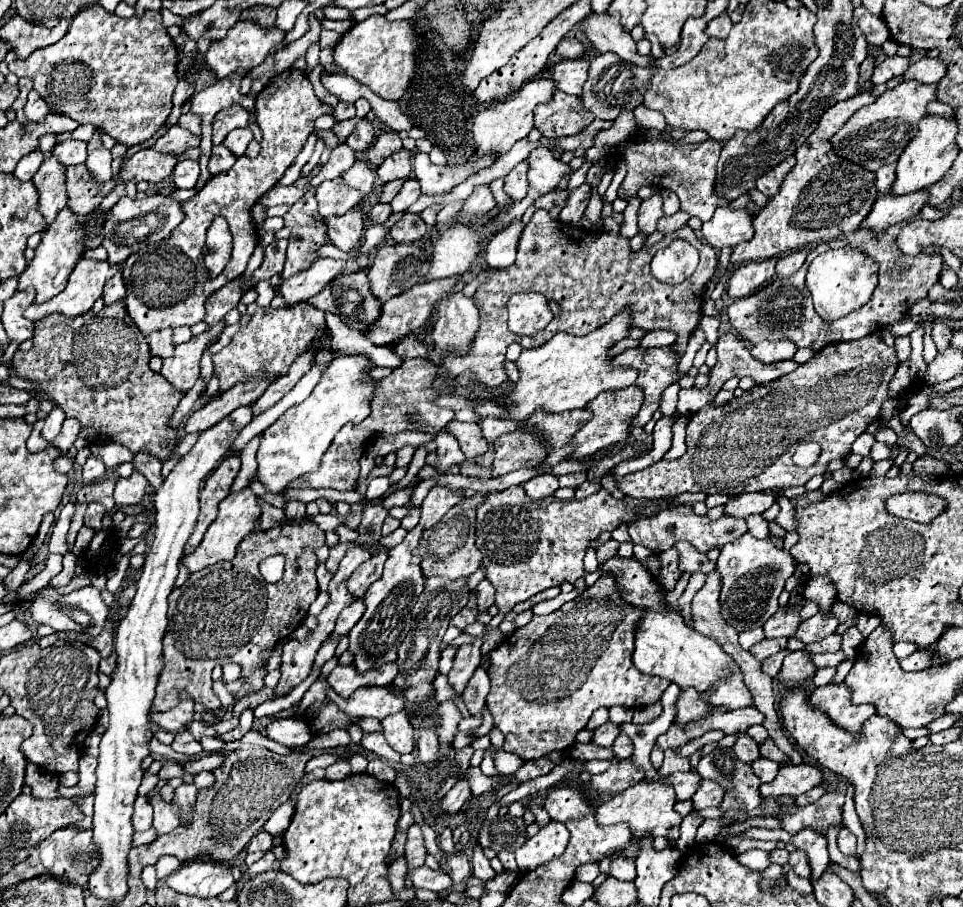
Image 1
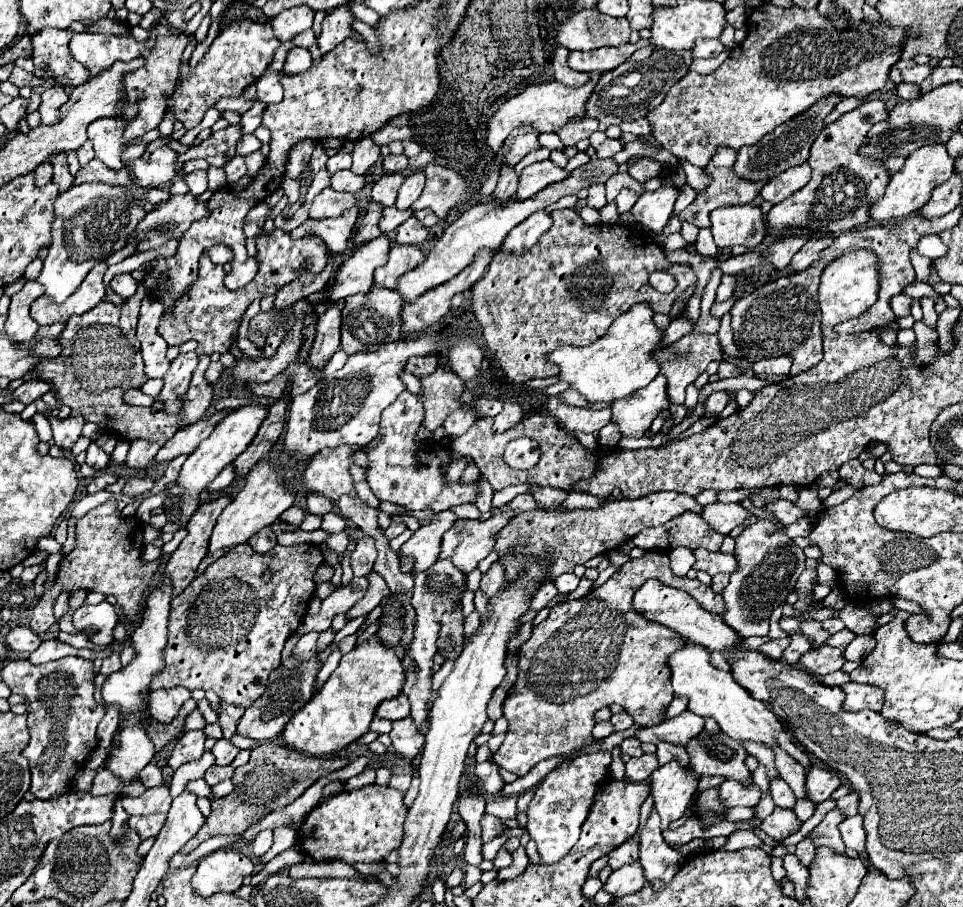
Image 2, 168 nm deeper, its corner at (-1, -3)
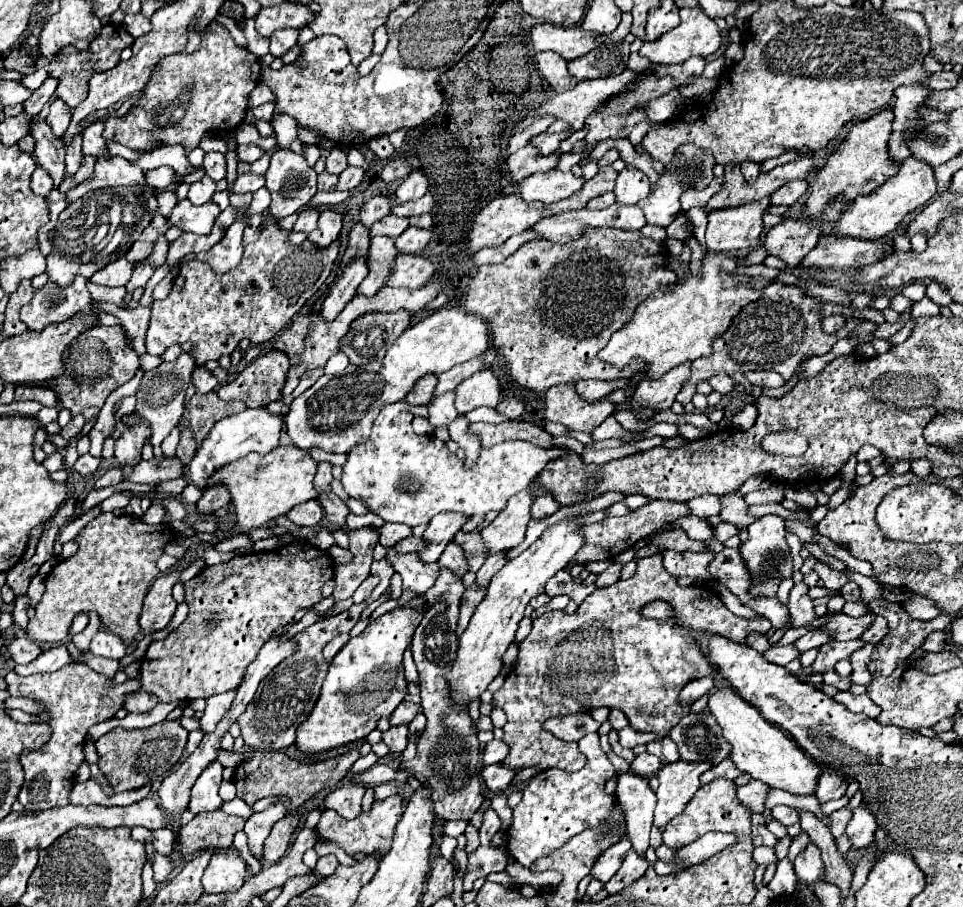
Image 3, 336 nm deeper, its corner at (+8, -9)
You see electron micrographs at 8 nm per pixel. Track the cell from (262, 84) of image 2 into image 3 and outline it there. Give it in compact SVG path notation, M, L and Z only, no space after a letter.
M265 103L265 105L259 105L255 109L251 109L251 115L255 117L255 121L251 121L251 125L255 125L257 121L271 121L273 117L273 111L275 111L275 105L273 103Z

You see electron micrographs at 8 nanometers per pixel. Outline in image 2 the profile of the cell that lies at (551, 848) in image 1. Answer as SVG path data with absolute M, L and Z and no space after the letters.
M592 753L580 755L572 761L564 761L546 779L538 785L534 799L526 811L528 823L526 829L530 837L536 841L542 865L554 865L564 859L570 849L576 845L581 833L582 823L588 817L588 803L592 803L594 791L606 781L610 773L610 753Z

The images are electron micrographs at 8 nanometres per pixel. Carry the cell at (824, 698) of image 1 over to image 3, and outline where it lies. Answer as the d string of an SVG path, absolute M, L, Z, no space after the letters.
M839 691L835 695L835 701L841 703L841 705L845 705L851 713L863 713L863 715L867 715L871 719L877 719L879 713L881 713L879 707L869 699L867 693L865 695L853 695L849 691Z

